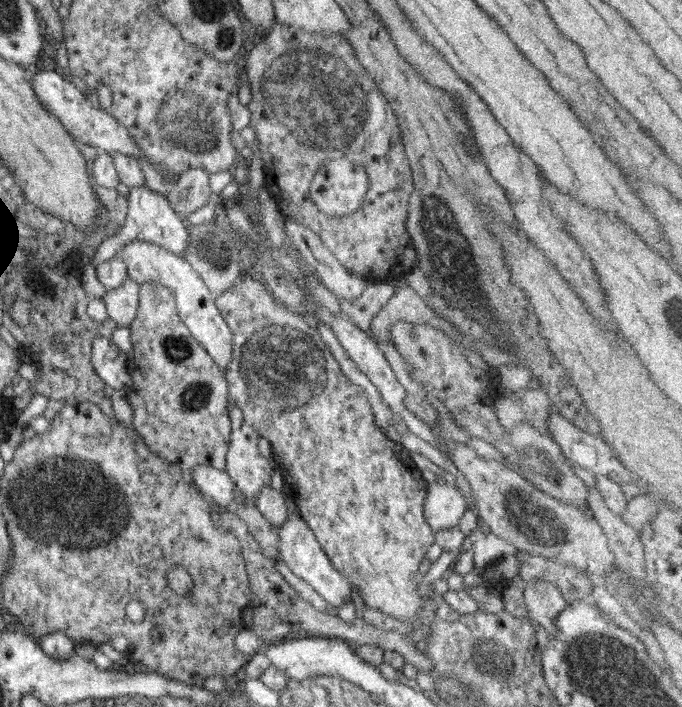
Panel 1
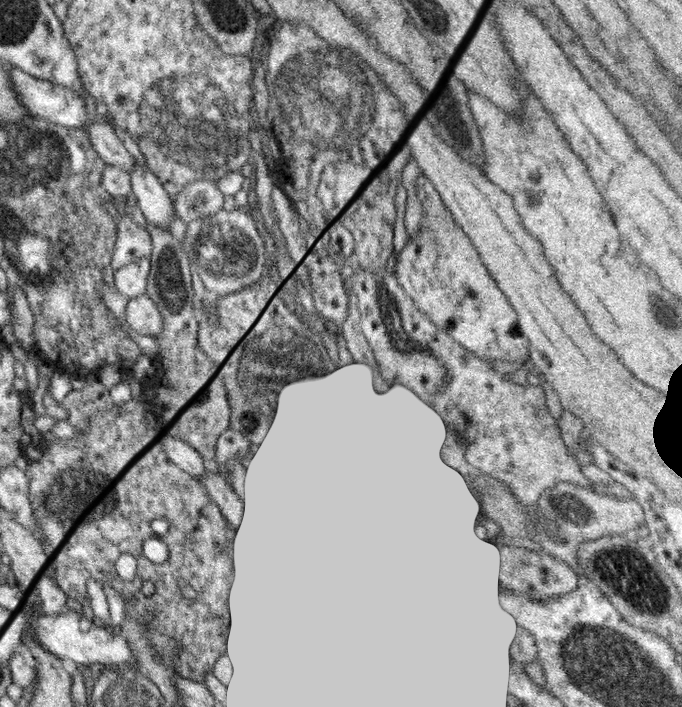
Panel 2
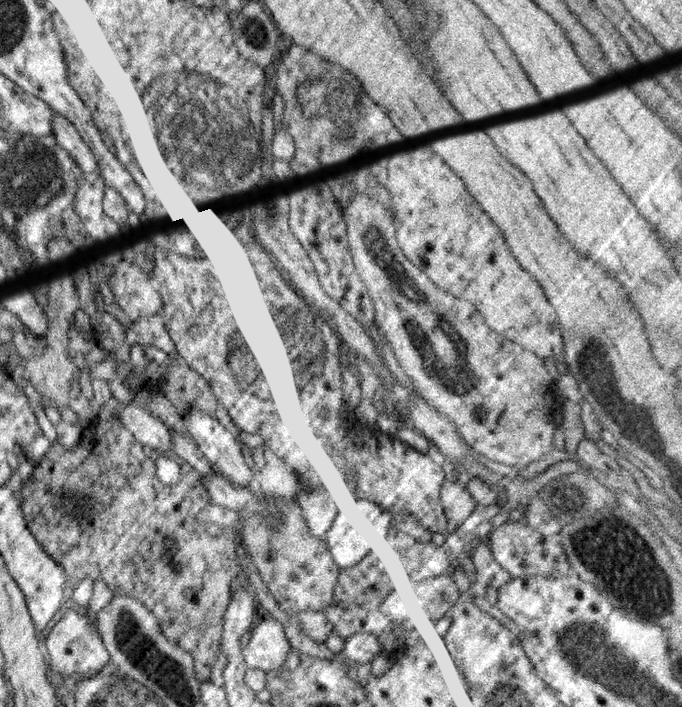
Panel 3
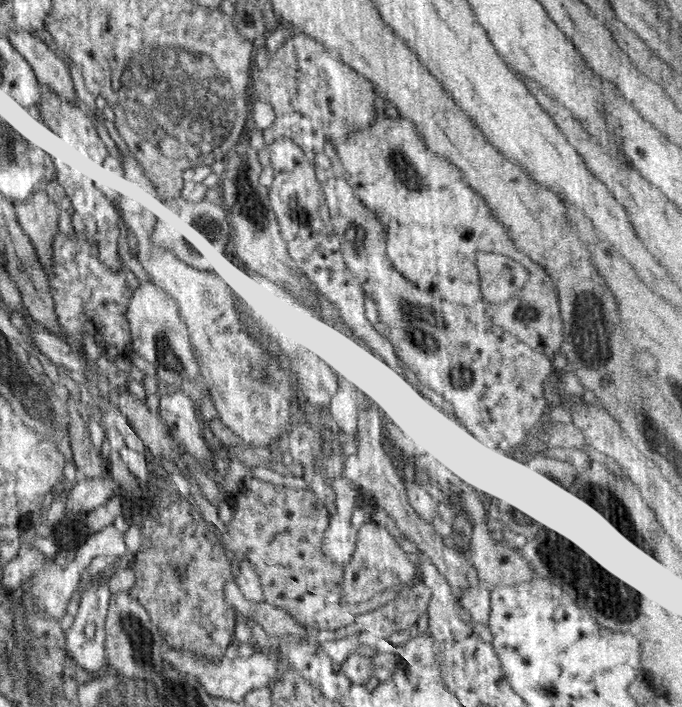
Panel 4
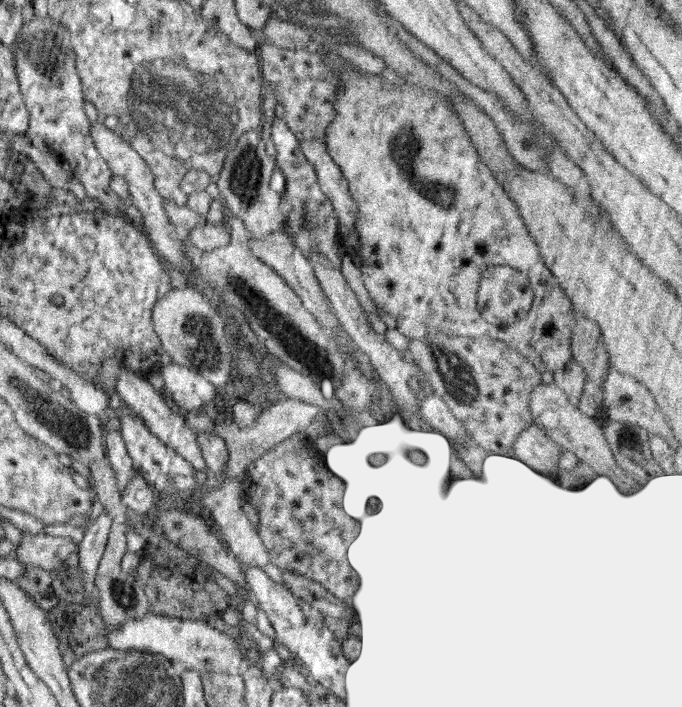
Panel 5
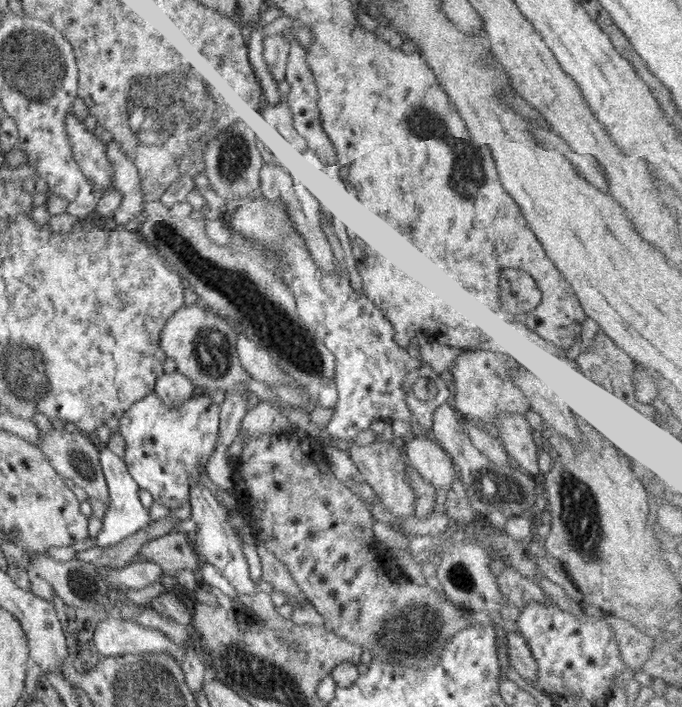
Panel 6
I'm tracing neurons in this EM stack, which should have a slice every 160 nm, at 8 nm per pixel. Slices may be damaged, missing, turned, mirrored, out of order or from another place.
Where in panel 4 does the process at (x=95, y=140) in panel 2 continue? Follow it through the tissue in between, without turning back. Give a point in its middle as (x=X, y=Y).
(x=50, y=70)

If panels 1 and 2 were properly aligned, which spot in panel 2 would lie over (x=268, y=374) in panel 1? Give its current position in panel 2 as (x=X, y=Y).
(x=269, y=378)

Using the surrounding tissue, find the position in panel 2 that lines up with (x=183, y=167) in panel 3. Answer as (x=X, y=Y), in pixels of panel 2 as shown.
(x=174, y=154)

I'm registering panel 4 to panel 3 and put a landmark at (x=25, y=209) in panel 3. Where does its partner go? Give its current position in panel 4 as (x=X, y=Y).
(x=9, y=183)

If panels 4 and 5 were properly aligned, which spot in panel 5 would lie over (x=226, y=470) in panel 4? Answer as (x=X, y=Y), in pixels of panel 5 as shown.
(x=248, y=457)

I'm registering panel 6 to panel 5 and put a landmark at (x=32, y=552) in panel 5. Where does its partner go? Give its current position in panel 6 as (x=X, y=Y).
(x=40, y=564)

